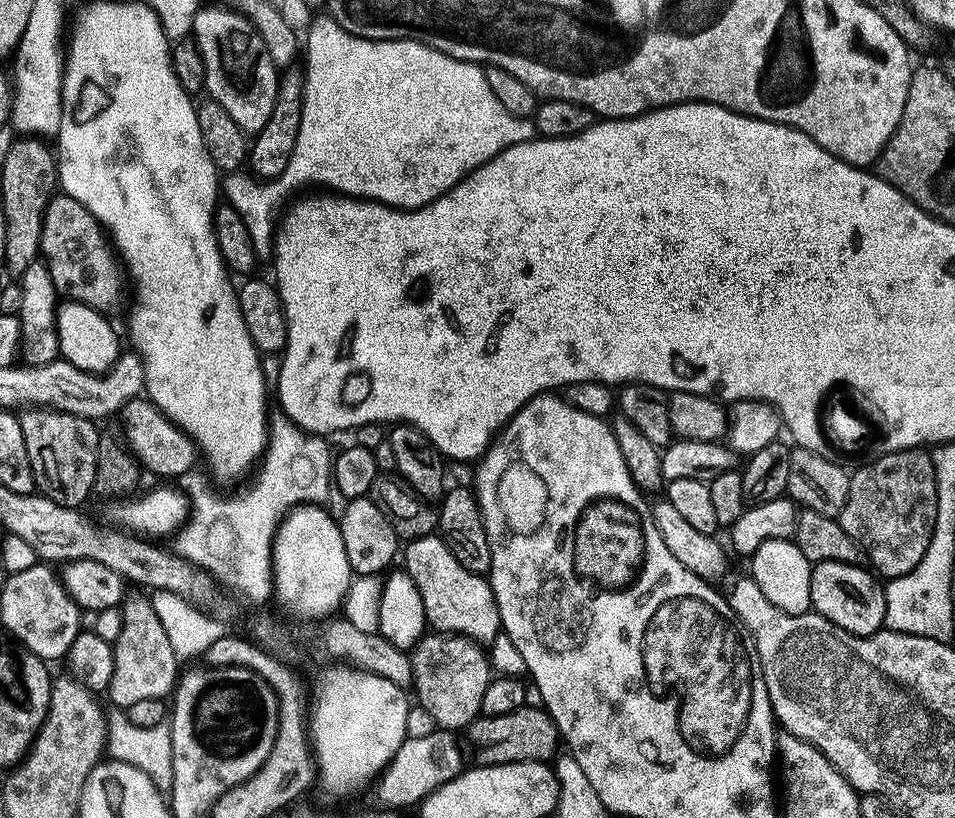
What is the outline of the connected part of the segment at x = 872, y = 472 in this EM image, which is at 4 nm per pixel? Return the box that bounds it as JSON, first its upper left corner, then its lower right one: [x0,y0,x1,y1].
[838,448,938,581]

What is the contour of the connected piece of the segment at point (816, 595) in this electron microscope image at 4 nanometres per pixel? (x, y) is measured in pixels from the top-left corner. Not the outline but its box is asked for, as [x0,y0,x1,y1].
[810,562,888,637]

